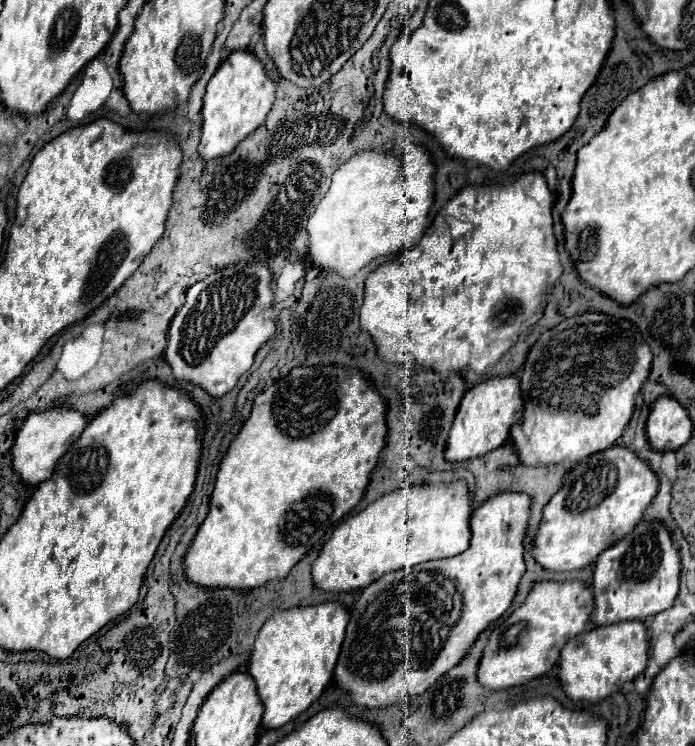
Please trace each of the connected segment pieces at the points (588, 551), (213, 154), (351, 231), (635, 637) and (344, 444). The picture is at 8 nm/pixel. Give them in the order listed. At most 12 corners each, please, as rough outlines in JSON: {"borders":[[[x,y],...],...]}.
{"borders":[[[629,446],[577,462],[543,508],[535,560],[579,570],[659,492]],[[249,50],[207,84],[199,156],[231,154],[265,122],[275,82]],[[357,152],[307,222],[311,262],[353,276],[420,241],[435,162]],[[645,622],[595,626],[561,650],[569,698],[599,702],[645,672]],[[299,366],[221,462],[187,578],[285,578],[387,436],[363,372]]]}

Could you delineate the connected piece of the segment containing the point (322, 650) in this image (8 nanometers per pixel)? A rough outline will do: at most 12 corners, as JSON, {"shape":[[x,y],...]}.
{"shape":[[279,610],[249,672],[265,728],[281,728],[333,678],[349,612]]}

